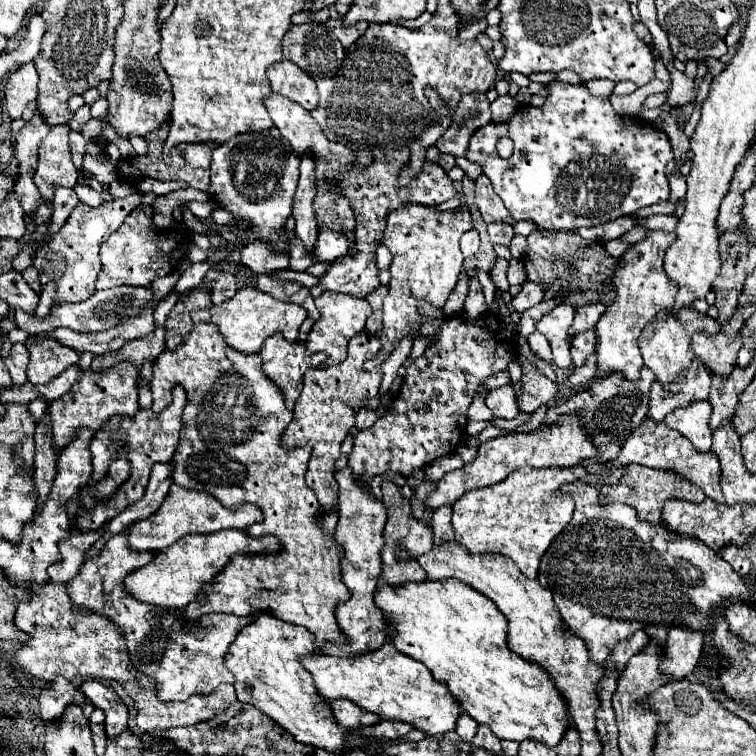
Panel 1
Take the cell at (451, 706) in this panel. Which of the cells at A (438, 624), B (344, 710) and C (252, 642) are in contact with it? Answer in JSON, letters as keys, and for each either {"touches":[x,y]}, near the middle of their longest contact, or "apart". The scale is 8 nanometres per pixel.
{"A":{"touches":[429,672]},"B":{"touches":[357,704]},"C":{"touches":[312,676]}}

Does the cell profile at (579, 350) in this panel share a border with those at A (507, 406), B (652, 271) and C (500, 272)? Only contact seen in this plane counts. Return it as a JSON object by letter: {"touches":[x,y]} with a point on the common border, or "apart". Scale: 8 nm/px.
{"A":"apart","B":{"touches":[595,340]},"C":"apart"}

